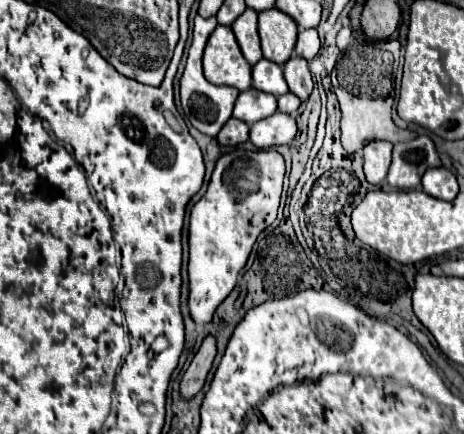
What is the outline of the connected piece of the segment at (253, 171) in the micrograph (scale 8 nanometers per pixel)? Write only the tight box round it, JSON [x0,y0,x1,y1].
[188,150,284,324]

